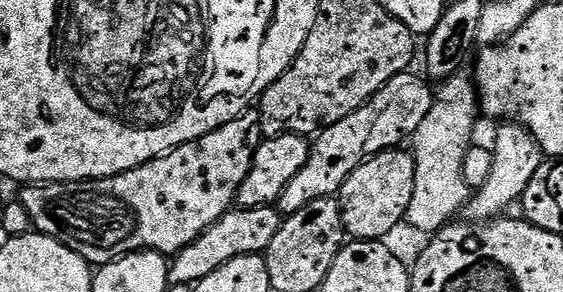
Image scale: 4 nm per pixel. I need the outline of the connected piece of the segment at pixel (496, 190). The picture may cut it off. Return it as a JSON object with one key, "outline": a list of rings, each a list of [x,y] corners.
{"outline":[[[506,121],[501,124],[498,136],[492,142],[494,160],[492,161],[492,173],[488,181],[484,181],[482,187],[477,188],[471,194],[469,203],[464,208],[464,215],[470,221],[485,221],[487,219],[497,219],[510,206],[517,204],[521,200],[524,189],[528,189],[528,181],[540,169],[544,161],[542,147],[532,137],[532,133],[517,121]]]}

